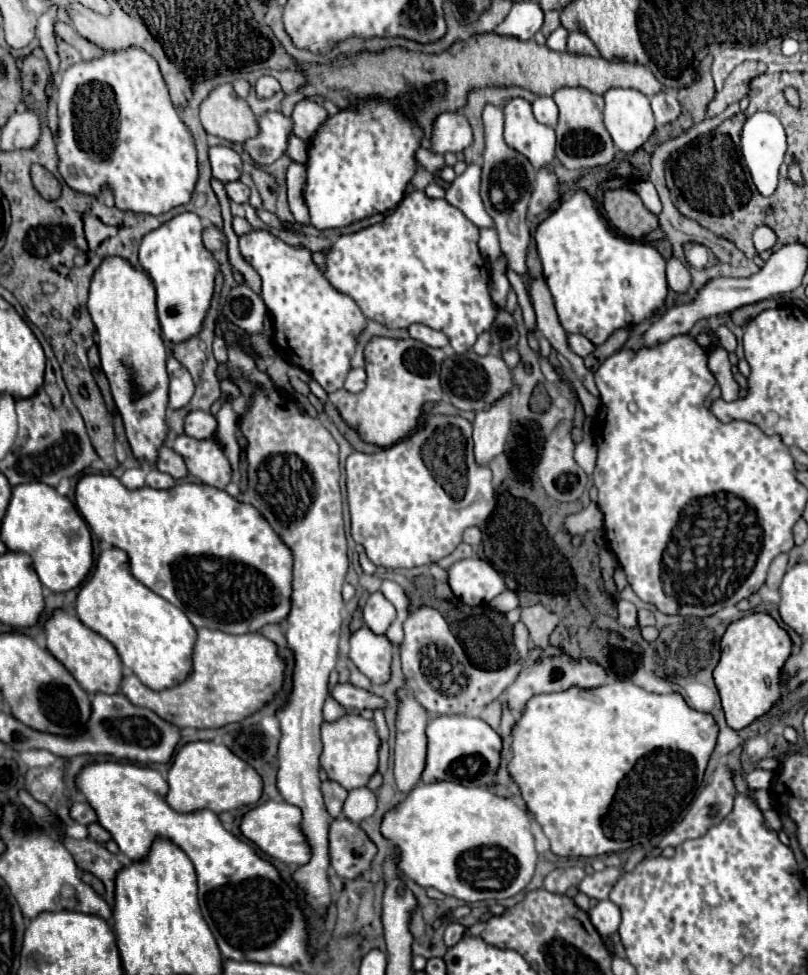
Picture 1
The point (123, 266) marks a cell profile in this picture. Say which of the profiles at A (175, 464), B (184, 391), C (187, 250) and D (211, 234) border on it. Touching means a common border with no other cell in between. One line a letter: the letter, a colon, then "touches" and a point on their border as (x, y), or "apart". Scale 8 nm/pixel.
A: touches (156, 453)
B: touches (168, 382)
C: touches (155, 301)
D: apart

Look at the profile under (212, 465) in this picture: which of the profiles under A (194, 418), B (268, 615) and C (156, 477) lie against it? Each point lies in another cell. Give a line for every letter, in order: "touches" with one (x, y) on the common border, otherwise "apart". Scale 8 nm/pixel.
A: touches (197, 438)
B: touches (210, 485)
C: apart

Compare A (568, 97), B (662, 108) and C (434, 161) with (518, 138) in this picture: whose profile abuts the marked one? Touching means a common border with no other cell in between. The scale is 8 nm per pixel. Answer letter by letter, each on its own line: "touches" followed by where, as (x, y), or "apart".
A: touches (556, 143)
B: apart
C: apart

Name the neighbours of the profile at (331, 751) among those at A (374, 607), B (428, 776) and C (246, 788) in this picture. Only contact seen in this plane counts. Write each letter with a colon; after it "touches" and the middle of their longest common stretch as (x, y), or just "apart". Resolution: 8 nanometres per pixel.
A: apart
B: apart
C: apart

